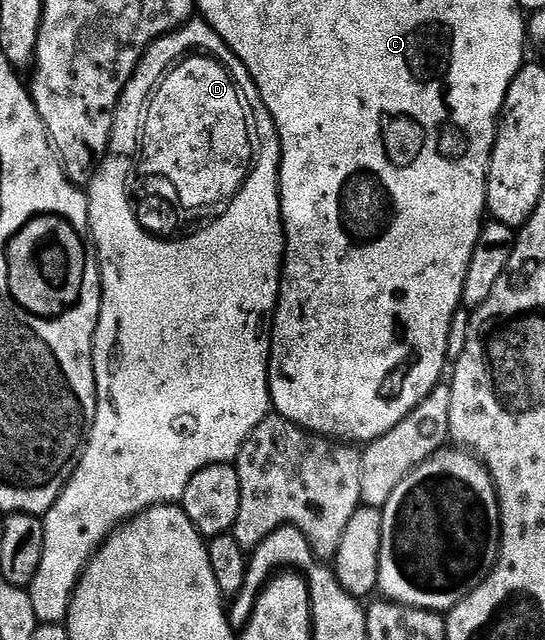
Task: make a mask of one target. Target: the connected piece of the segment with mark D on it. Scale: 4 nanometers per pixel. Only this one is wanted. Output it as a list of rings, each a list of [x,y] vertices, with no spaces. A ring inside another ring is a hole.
[[[191,21],[185,27],[179,27],[177,31],[163,35],[153,45],[147,47],[146,54],[138,62],[138,68],[128,81],[118,102],[118,108],[114,111],[114,132],[110,135],[110,147],[113,151],[126,151],[125,148],[130,147],[130,143],[126,143],[126,135],[130,135],[130,123],[138,123],[138,131],[136,131],[134,153],[128,157],[128,171],[126,171],[126,159],[122,159],[122,155],[106,155],[98,164],[98,170],[94,172],[94,177],[88,184],[90,234],[102,273],[102,308],[94,330],[94,376],[98,390],[98,408],[93,425],[90,427],[90,438],[86,440],[86,447],[82,451],[82,460],[66,482],[66,488],[60,493],[60,497],[50,506],[50,510],[42,519],[44,555],[40,561],[40,569],[36,569],[36,577],[28,588],[32,609],[36,609],[39,624],[62,623],[65,620],[66,611],[70,608],[70,596],[74,593],[78,578],[82,576],[82,570],[102,546],[103,541],[114,532],[115,527],[125,523],[127,519],[133,519],[150,507],[159,507],[162,503],[177,504],[184,489],[188,489],[188,481],[192,481],[192,477],[200,469],[210,467],[213,463],[233,464],[252,429],[256,429],[256,425],[260,425],[260,421],[264,421],[272,411],[270,332],[274,326],[274,311],[278,308],[278,290],[282,287],[284,262],[282,202],[278,196],[278,166],[282,160],[282,150],[276,125],[271,123],[268,109],[244,65],[226,48],[226,42],[204,21]],[[224,161],[246,163],[244,177],[250,179],[246,190],[242,191],[237,203],[234,203],[230,209],[230,215],[226,215],[226,219],[222,219],[218,227],[210,227],[206,235],[198,235],[198,239],[190,239],[190,243],[174,243],[174,247],[166,247],[166,243],[150,243],[150,239],[146,239],[146,235],[142,233],[144,233],[144,225],[148,227],[146,231],[148,235],[152,235],[152,231],[156,229],[156,219],[160,221],[158,213],[162,213],[156,211],[160,205],[158,201],[162,201],[164,205],[172,205],[170,201],[174,201],[174,209],[176,209],[176,201],[180,195],[192,195],[194,177],[214,175],[214,165],[218,167]]]

